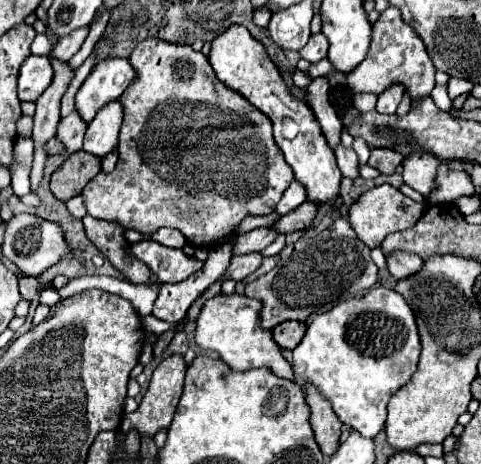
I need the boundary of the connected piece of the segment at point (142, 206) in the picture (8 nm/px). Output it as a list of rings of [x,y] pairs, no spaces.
[[[149,37],[133,49],[129,61],[137,77],[119,99],[123,105],[123,125],[117,147],[119,161],[113,173],[99,173],[83,189],[89,215],[121,223],[121,227],[135,229],[145,237],[161,227],[179,229],[187,243],[211,249],[211,245],[217,247],[231,239],[247,215],[273,213],[275,203],[279,203],[295,175],[273,141],[271,121],[237,91],[225,87],[215,77],[207,57],[193,51],[191,45]]]

